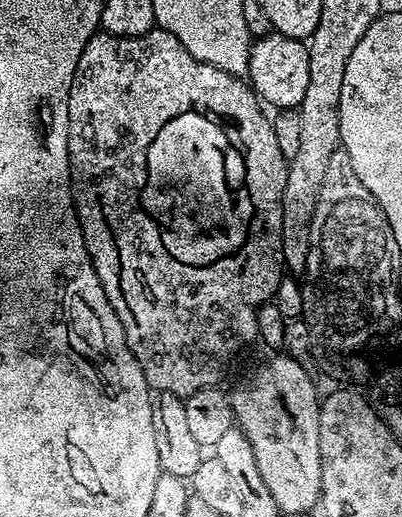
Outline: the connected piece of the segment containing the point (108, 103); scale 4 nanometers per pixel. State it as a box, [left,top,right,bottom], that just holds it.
[68,29,289,400]

